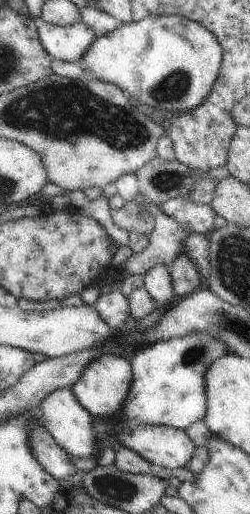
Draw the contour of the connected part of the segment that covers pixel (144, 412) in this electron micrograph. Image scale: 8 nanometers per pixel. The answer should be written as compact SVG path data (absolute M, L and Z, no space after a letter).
M191 332L183 338L171 338L167 342L157 342L153 346L143 346L138 349L130 359L133 369L132 382L127 398L123 400L123 410L115 418L93 418L93 432L97 436L97 448L93 452L93 457L98 458L102 450L111 448L114 452L121 450L123 444L117 440L117 432L123 430L135 430L137 426L168 426L185 430L191 424L204 418L207 412L207 384L205 384L205 372L209 366L221 356L229 355L229 346L205 332Z

